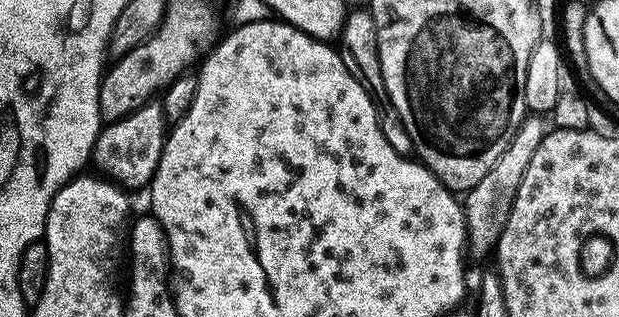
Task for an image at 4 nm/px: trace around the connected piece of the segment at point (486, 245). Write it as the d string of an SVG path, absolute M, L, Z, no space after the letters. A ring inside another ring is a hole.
M527 116L512 143L504 151L504 155L500 155L500 159L492 167L492 171L488 171L488 175L484 175L484 179L480 179L480 183L476 183L476 187L472 187L465 194L466 240L464 245L469 256L471 253L474 257L486 257L489 253L491 256L495 252L502 228L518 194L520 179L524 179L524 171L528 171L528 163L532 163L532 155L536 147L540 147L540 143L547 135L548 125L542 121L545 120L541 116Z

